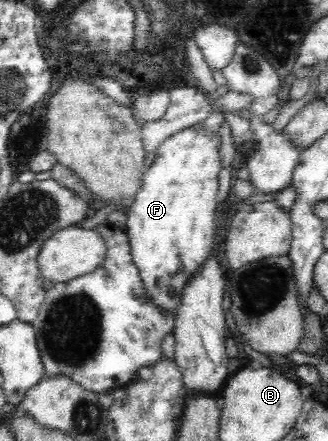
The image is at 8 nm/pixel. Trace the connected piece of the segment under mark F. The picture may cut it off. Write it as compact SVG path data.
M202 123L189 126L166 138L156 150L154 162L147 166L142 178L135 202L126 212L126 233L129 237L132 261L139 271L140 284L144 286L145 300L153 304L164 316L176 316L178 306L182 304L183 289L203 270L207 258L211 255L215 242L215 208L217 175L223 169L220 165L218 148L220 136L203 129Z

